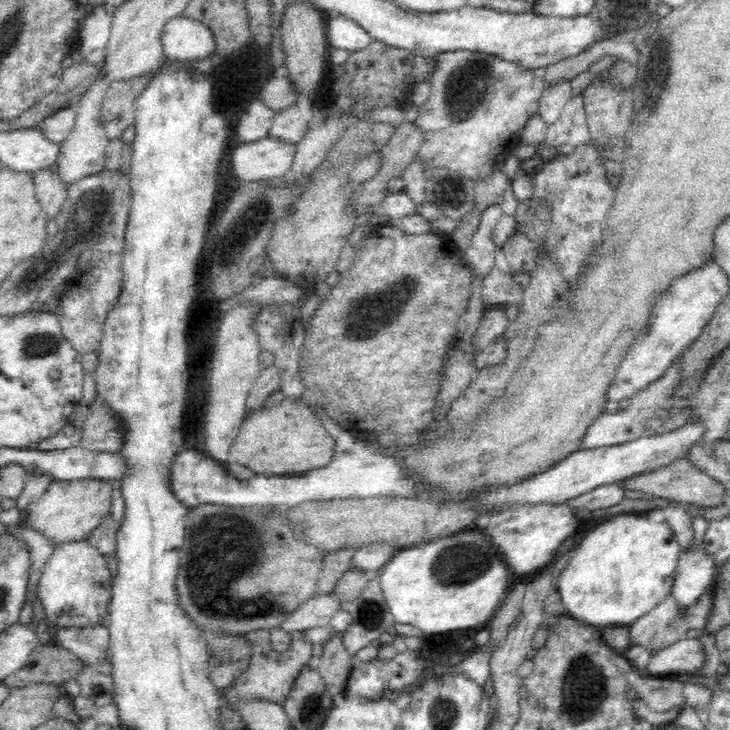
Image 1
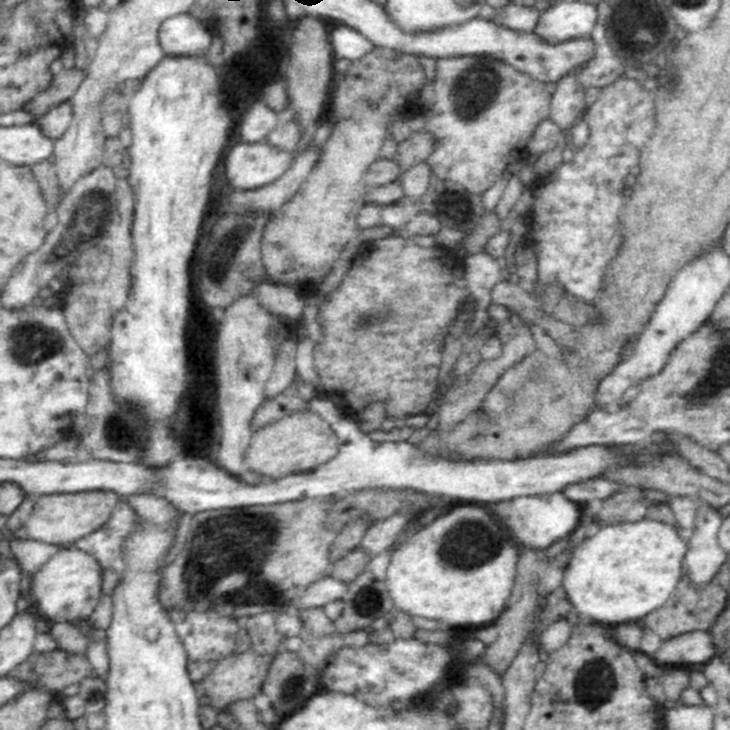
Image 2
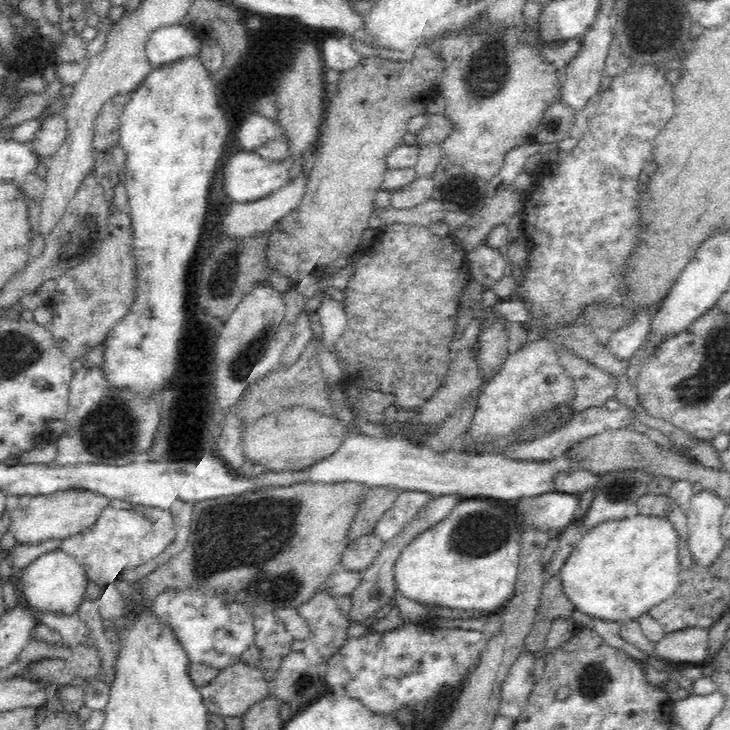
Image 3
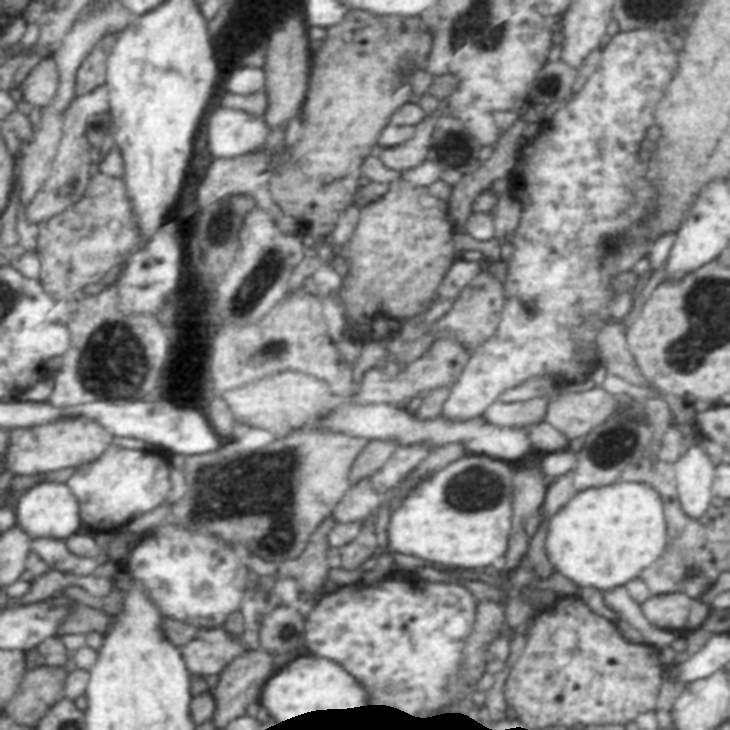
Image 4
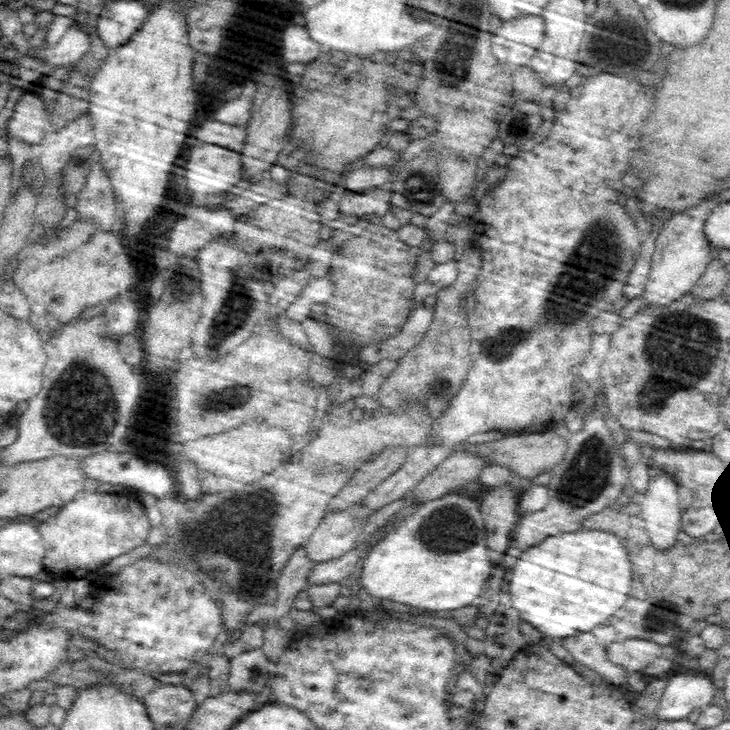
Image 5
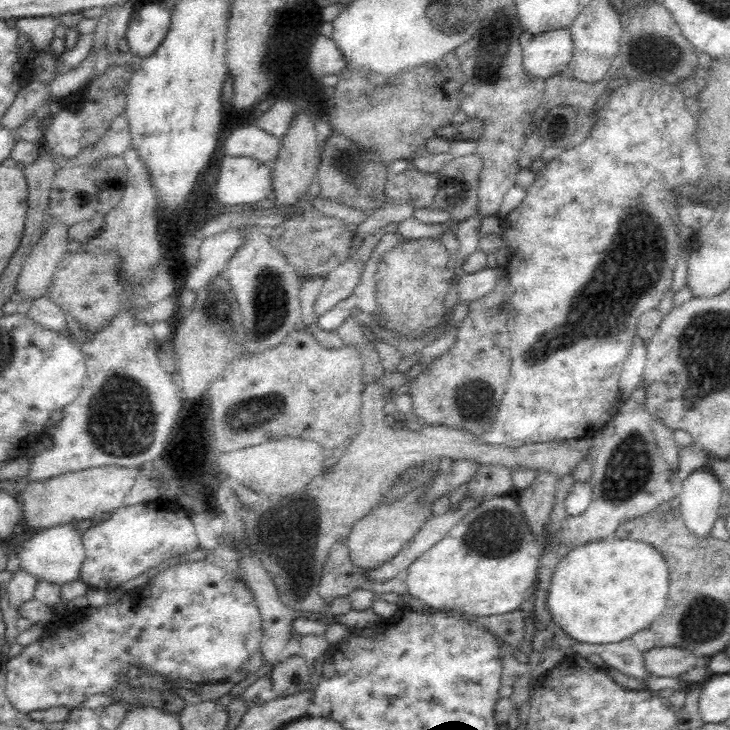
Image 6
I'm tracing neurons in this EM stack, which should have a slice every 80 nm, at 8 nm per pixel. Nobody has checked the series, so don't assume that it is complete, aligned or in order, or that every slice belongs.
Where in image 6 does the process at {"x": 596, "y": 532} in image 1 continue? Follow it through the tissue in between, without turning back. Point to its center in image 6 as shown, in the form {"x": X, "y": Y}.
{"x": 606, "y": 592}

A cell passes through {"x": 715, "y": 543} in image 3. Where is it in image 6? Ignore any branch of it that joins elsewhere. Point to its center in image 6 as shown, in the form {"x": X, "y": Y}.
{"x": 699, "y": 499}

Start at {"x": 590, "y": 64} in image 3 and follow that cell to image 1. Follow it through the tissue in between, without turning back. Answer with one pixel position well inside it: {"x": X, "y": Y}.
{"x": 551, "y": 102}

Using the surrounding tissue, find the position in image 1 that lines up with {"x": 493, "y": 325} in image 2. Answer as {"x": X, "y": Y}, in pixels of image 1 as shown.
{"x": 494, "y": 326}

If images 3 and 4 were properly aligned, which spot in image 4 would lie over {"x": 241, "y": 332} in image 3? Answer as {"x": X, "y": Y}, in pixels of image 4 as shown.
{"x": 243, "y": 271}

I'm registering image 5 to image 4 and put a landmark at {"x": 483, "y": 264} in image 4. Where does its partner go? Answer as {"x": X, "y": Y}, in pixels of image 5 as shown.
{"x": 449, "y": 307}

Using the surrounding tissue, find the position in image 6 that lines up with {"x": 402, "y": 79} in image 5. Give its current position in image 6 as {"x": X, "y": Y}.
{"x": 436, "y": 85}

